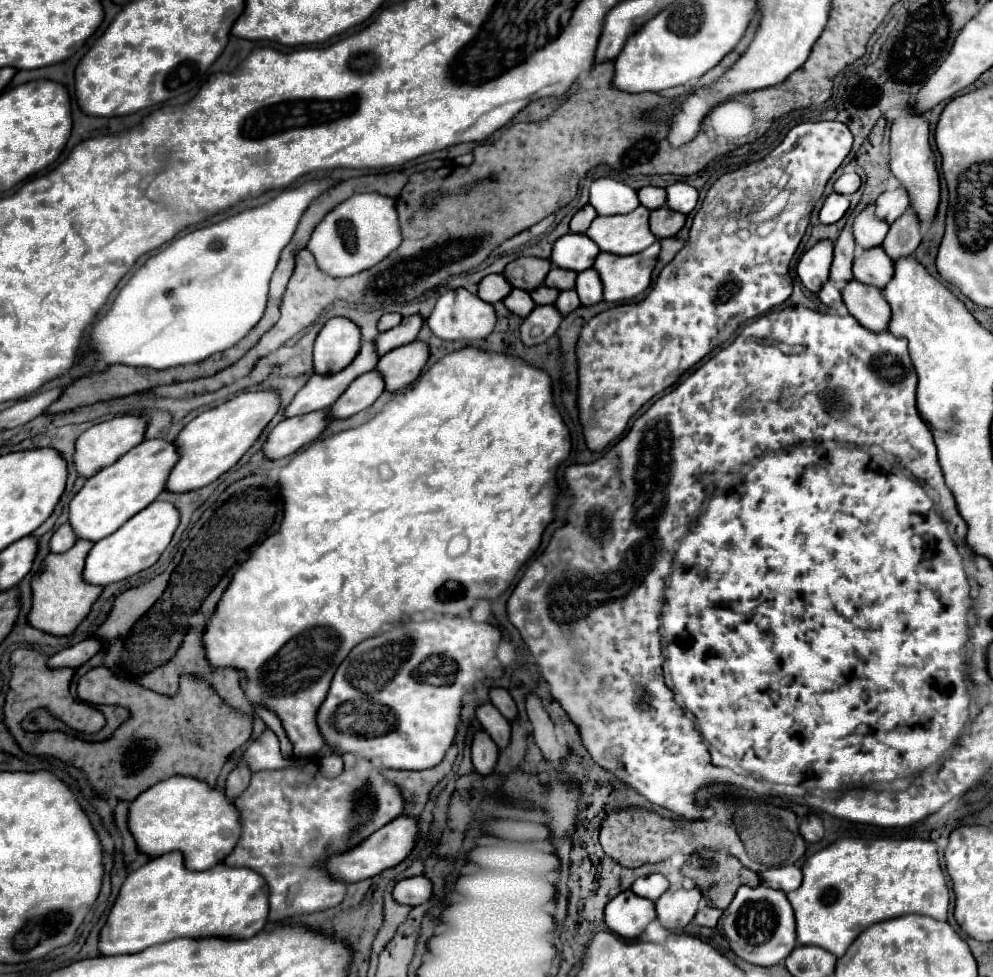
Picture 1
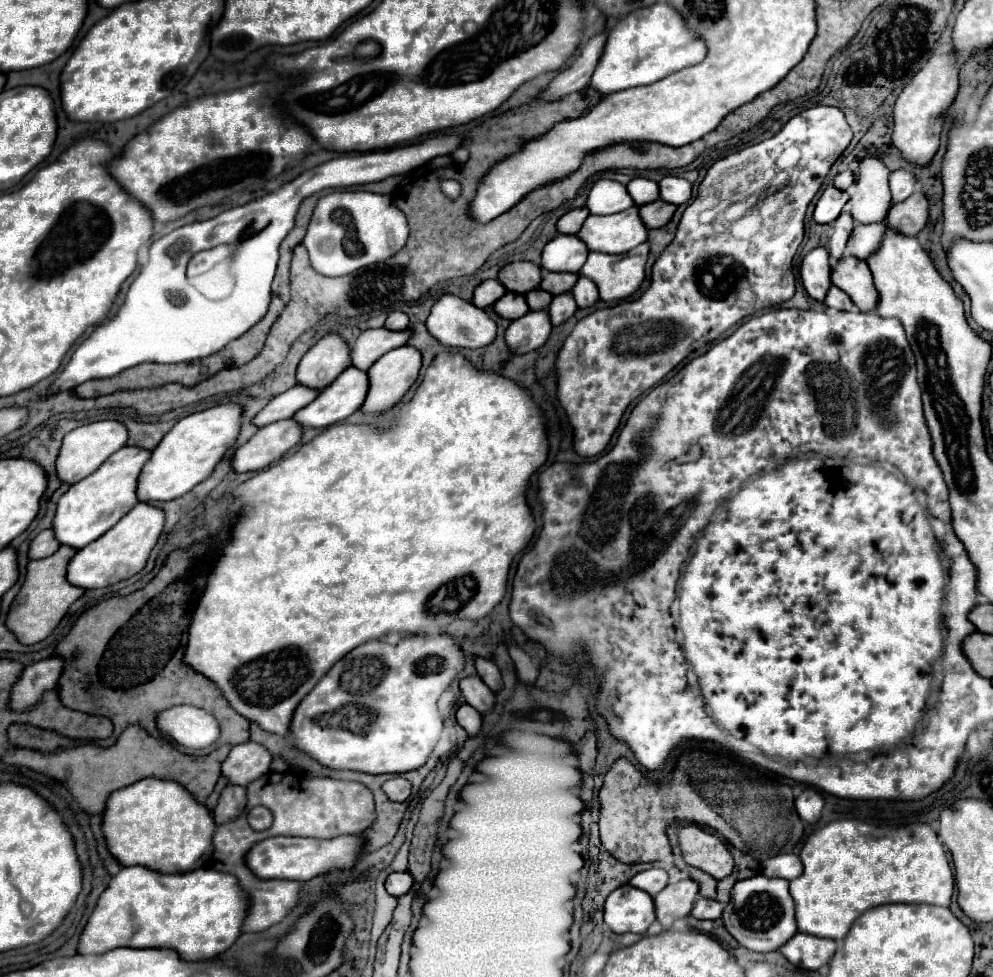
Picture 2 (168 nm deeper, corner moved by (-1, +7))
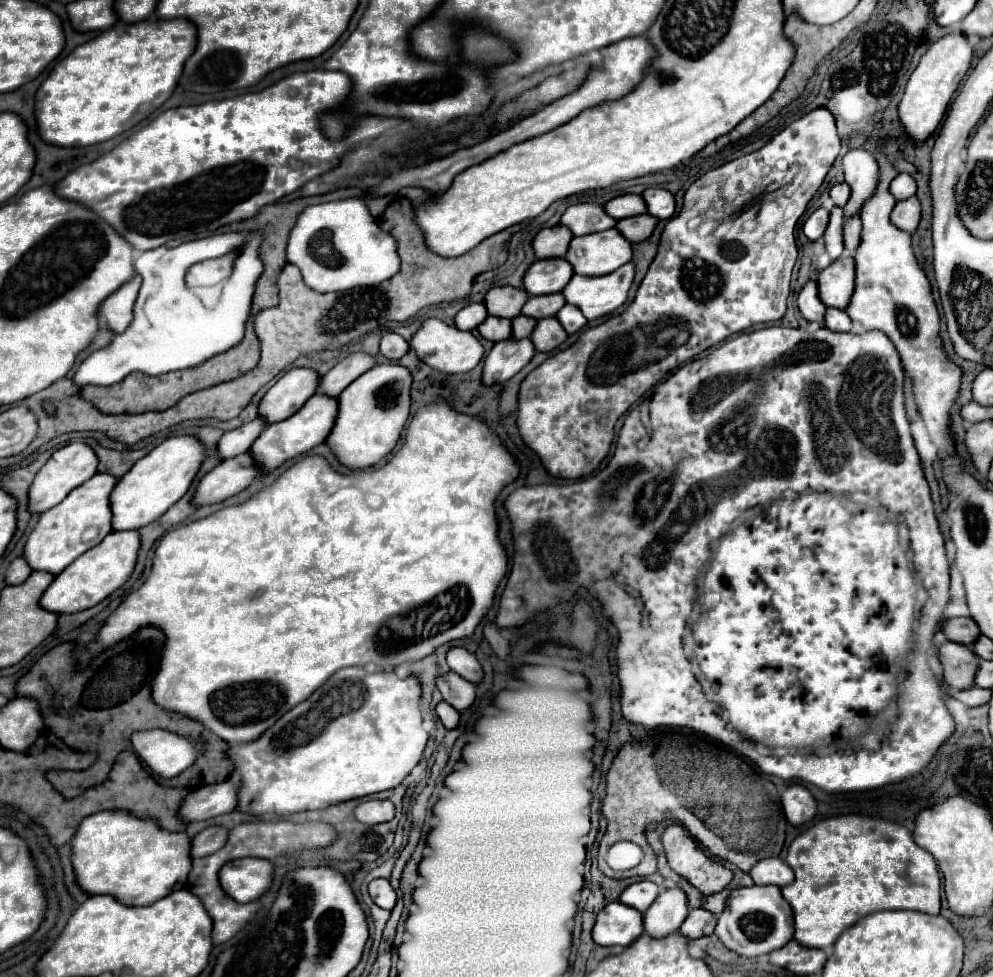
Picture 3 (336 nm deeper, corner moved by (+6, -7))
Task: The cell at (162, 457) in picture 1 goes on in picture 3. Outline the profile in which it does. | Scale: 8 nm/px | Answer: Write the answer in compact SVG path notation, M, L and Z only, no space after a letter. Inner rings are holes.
M97 472L93 478L89 478L85 484L81 484L77 490L73 490L61 504L43 512L25 544L23 556L29 562L29 566L33 570L47 570L51 574L59 574L73 560L77 560L83 552L87 552L101 538L105 538L113 530L113 526L111 526L111 492L117 486L117 482L119 482L119 478L113 478L113 474ZM89 526L97 526L99 536L93 542L83 542L81 534Z

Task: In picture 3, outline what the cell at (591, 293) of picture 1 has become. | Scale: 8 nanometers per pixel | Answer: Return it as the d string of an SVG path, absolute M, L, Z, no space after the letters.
M565 304L563 310L557 314L557 320L561 322L561 326L565 326L567 334L575 334L577 330L587 326L587 320L583 318L581 310L577 310L577 306L573 304Z

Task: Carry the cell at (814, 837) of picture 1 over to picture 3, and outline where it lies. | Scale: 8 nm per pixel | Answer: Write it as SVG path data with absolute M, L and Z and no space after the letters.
M799 784L785 790L785 794L781 796L781 804L785 818L791 826L801 826L811 822L817 810L817 802L811 796L811 792Z

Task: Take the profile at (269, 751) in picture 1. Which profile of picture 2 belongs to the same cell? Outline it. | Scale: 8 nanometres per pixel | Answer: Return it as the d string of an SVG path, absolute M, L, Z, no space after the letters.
M254 742L238 744L230 750L228 758L222 764L222 776L228 780L228 784L234 786L248 786L258 776L264 776L270 772L272 756L266 748Z

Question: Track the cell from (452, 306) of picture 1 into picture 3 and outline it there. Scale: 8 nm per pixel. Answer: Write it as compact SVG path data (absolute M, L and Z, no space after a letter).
M439 318L425 320L425 324L419 328L419 332L413 336L413 340L409 344L425 364L429 364L435 370L441 370L445 374L469 372L481 362L481 358L485 354L485 348L481 344L481 340L473 332L457 330L455 326L449 326Z

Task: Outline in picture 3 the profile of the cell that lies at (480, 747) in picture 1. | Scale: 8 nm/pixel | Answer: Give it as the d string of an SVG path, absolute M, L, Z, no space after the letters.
M439 702L435 712L447 730L455 730L459 726L459 712L453 706L449 706L447 702Z

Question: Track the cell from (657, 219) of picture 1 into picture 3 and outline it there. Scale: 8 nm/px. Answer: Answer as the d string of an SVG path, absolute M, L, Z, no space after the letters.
M641 214L641 216L631 216L631 218L619 220L617 222L617 230L629 242L643 242L653 234L657 222L659 222L659 218L653 218L651 214Z

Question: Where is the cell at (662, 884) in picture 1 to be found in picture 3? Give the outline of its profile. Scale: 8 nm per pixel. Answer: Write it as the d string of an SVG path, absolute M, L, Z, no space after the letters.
M643 880L625 888L619 900L631 908L637 908L639 912L645 912L651 906L651 902L657 898L657 894L661 894L661 888L655 882Z

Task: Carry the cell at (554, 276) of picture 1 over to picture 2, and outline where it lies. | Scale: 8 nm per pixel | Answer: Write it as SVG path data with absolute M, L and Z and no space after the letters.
M542 272L540 288L550 292L552 296L558 296L558 294L570 292L572 286L576 284L576 280L578 280L578 276L568 274L568 272Z

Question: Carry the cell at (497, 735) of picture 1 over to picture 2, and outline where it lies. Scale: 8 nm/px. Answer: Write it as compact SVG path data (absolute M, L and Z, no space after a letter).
M480 676L462 678L460 692L466 698L466 702L478 712L488 712L494 706L494 692L480 680Z

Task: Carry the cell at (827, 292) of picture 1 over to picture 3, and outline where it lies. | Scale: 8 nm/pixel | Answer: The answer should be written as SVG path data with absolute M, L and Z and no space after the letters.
M827 308L825 324L827 324L829 330L835 330L835 332L849 332L851 330L851 318L849 318L849 314L845 314L839 308Z

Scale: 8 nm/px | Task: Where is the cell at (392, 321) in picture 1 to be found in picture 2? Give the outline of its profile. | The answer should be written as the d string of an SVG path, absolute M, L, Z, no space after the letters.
M400 310L388 314L388 318L386 318L386 328L388 328L388 330L408 330L408 326L410 326L410 320L408 320L408 316L406 316L404 312L400 312Z

